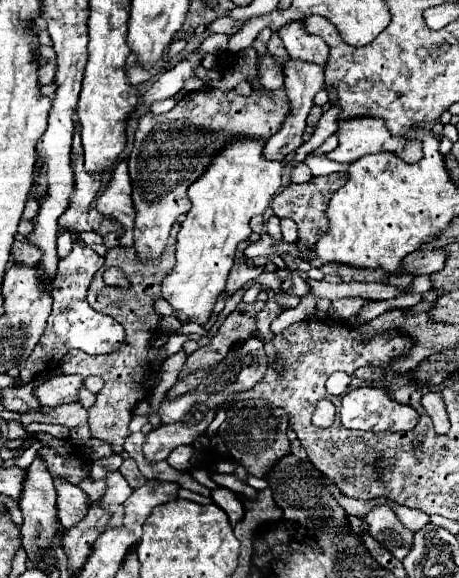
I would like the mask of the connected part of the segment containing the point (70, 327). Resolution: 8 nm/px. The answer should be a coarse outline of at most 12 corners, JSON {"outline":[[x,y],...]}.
{"outline":[[73,244],[59,260],[53,310],[21,384],[65,352],[109,354],[123,326],[85,300],[103,258]]}

